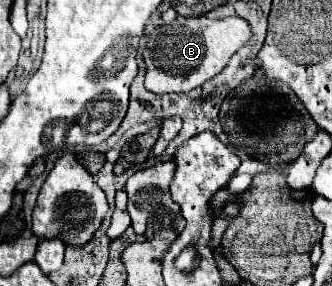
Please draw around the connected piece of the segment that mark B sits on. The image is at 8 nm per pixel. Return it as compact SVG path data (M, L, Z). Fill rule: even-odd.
M178 17L174 23L164 23L158 27L156 37L148 37L144 51L148 67L146 89L152 93L188 93L218 75L250 37L252 29L244 17L226 17L220 21L208 17Z

